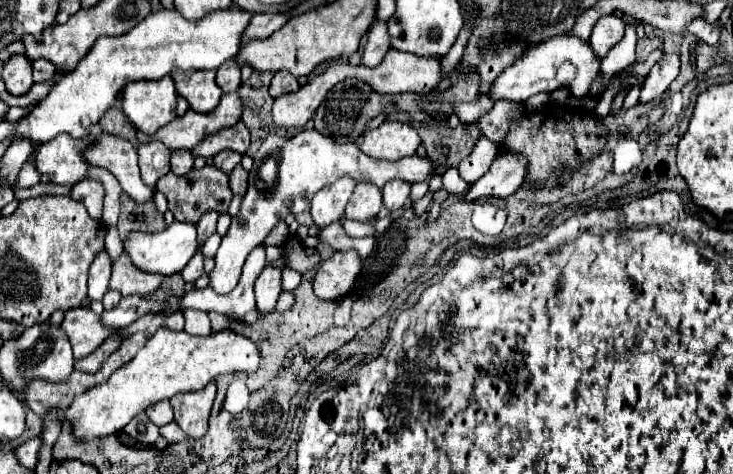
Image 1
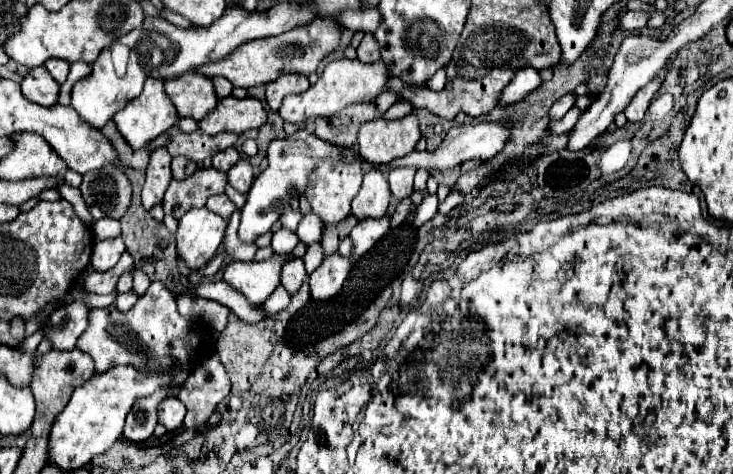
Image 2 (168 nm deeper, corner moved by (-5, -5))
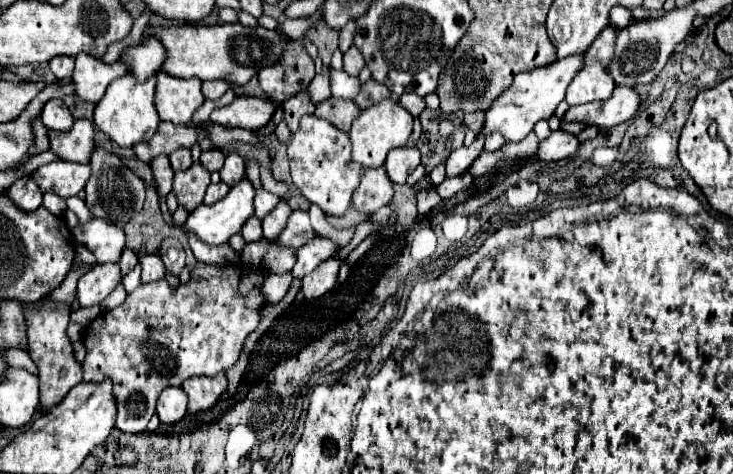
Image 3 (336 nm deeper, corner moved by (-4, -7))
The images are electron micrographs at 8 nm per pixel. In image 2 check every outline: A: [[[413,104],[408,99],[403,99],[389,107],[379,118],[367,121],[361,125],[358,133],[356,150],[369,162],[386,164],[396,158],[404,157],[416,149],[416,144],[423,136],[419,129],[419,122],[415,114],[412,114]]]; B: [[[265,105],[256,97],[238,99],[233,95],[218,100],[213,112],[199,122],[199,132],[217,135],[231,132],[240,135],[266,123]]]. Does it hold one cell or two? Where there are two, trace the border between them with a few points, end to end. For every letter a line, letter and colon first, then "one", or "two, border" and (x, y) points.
A: two, border (382, 114), (388, 119), (400, 118), (406, 114), (411, 114)
B: one

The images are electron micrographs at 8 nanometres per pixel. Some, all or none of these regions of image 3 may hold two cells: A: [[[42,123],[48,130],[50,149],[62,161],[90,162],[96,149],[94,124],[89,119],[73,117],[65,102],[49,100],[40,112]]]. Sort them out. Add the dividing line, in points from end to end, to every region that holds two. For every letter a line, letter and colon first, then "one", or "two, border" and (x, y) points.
A: two, border (75, 120), (71, 128), (65, 133), (56, 133), (53, 130), (48, 130)

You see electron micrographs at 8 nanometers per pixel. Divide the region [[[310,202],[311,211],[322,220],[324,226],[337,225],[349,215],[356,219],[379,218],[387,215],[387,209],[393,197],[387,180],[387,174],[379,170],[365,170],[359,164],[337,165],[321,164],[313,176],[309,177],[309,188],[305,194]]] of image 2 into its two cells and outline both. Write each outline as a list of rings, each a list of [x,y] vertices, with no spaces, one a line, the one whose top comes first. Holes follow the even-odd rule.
[[[321,164],[320,168],[317,169],[317,172],[313,174],[313,176],[309,177],[309,188],[307,188],[307,192],[305,197],[310,202],[311,211],[315,214],[315,216],[319,217],[319,220],[322,220],[322,224],[324,226],[329,225],[337,225],[337,223],[341,223],[344,221],[346,217],[351,215],[351,204],[354,197],[356,197],[358,190],[363,183],[364,171],[362,168],[359,168],[359,164],[353,165],[337,165],[337,164]]]
[[[365,170],[363,183],[352,200],[351,215],[356,219],[379,218],[387,215],[387,209],[393,197],[387,180],[387,174],[379,170]]]

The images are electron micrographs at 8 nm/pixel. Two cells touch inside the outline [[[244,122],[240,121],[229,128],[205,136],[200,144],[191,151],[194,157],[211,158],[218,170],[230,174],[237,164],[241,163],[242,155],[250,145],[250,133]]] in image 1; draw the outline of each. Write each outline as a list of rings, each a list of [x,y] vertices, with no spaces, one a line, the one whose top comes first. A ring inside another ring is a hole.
[[[240,121],[229,128],[223,128],[219,132],[205,136],[200,144],[196,144],[191,151],[194,157],[211,158],[218,152],[234,150],[242,155],[248,150],[250,145],[250,133],[244,122]]]
[[[225,150],[218,152],[213,157],[213,165],[218,170],[222,170],[226,172],[226,174],[230,174],[233,171],[233,168],[237,166],[237,164],[241,163],[242,154],[240,152],[234,152],[234,150]]]

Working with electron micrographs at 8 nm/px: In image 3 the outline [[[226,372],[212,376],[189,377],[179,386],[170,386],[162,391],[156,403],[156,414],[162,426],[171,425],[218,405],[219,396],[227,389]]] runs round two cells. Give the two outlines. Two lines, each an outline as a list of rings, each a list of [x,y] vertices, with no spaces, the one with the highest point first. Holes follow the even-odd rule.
[[[226,372],[185,380],[180,387],[188,397],[188,415],[215,409],[213,405],[218,405],[219,396],[225,392],[227,384]]]
[[[170,386],[162,391],[156,403],[156,414],[162,426],[188,417],[188,397],[181,387]]]

